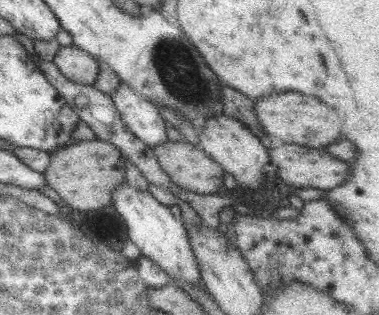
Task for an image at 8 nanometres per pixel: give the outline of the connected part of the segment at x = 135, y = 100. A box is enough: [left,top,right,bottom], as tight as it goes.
[111,82,167,148]

